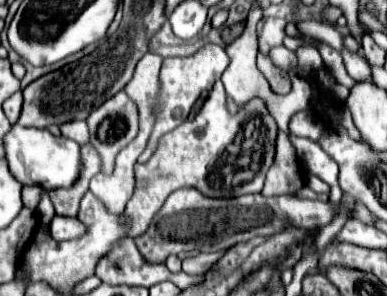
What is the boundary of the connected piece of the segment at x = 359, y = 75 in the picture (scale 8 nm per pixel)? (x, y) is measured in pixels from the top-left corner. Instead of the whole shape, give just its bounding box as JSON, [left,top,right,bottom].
[341,47,371,81]

